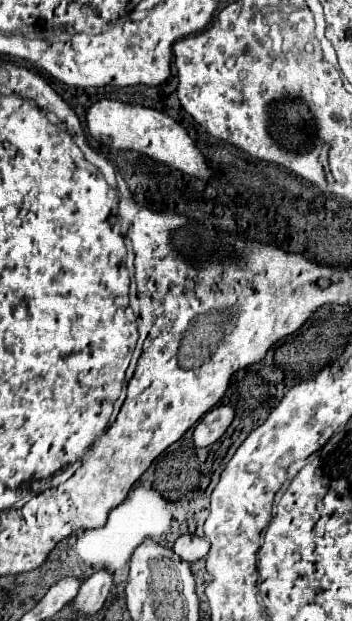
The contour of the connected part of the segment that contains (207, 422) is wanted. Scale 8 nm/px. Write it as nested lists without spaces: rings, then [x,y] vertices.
[[[218,405],[214,409],[210,409],[198,423],[194,429],[194,445],[196,447],[208,447],[212,443],[216,443],[222,433],[228,429],[228,425],[234,419],[234,409],[228,405]]]

